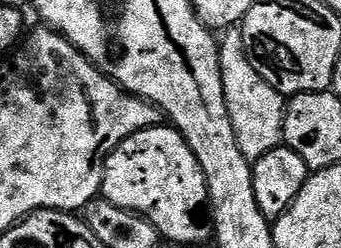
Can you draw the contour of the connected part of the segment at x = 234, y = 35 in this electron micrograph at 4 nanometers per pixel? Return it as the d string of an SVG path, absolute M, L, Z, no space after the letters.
M232 27L222 34L219 46L219 62L221 63L221 83L225 91L225 103L229 111L229 119L233 123L233 135L237 135L237 147L241 147L241 155L255 162L269 151L283 145L283 110L284 94L278 93L249 63L249 55L245 51L242 28Z

